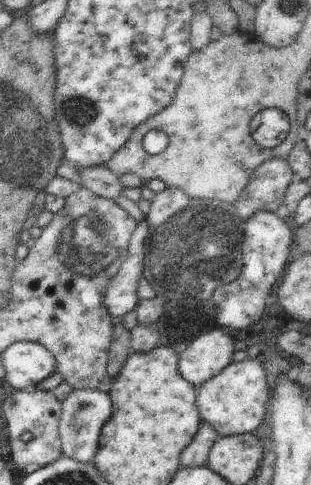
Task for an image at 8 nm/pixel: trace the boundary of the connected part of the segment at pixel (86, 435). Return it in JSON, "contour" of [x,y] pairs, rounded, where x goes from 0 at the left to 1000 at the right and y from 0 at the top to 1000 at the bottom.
{"contour":[[[270,800],[232,804],[203,827],[190,868],[199,938],[254,953],[296,953],[318,920],[334,872],[357,858],[363,831],[350,808]]]}

